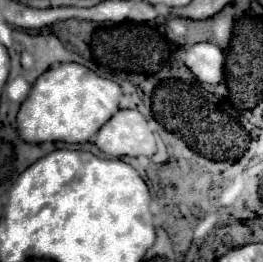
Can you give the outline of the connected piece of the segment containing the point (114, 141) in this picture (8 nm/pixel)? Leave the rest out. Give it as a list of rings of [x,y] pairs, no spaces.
[[[119,109],[99,129],[95,145],[107,157],[151,157],[155,153],[155,139],[147,127],[145,117],[133,109]]]

